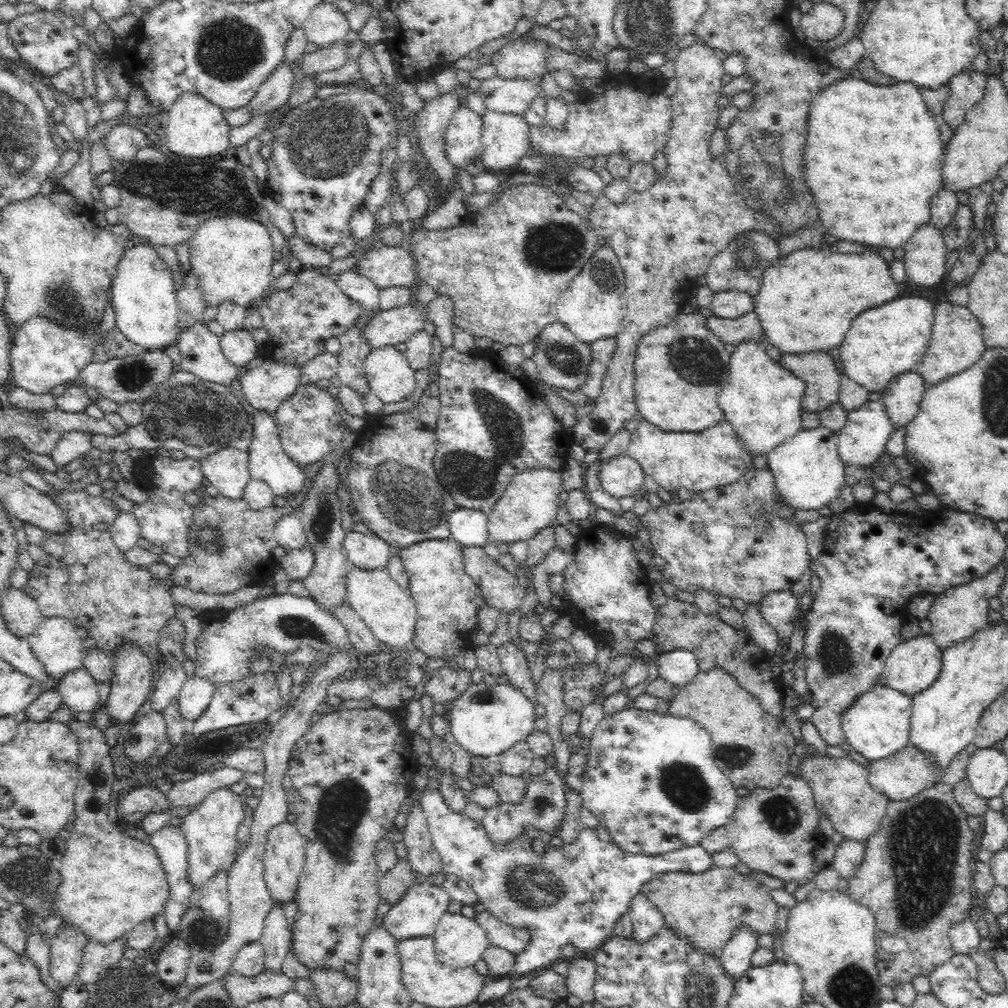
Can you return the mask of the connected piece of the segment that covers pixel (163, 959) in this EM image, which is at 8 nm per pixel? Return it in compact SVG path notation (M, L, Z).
M178 938L166 943L152 967L159 981L167 986L183 983L186 972L191 961L191 948Z

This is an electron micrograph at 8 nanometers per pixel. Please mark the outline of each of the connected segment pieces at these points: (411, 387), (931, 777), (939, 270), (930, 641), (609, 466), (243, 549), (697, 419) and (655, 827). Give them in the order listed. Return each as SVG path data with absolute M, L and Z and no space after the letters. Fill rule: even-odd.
M395 346L371 348L370 354L364 360L363 368L369 392L374 392L383 404L394 404L394 402L403 401L416 389L416 372L410 366L405 354L398 352Z
M909 743L904 750L882 760L870 761L869 782L870 785L879 793L889 798L889 801L909 800L924 790L933 788L941 783L945 772L938 765L936 757L930 751L918 749L912 743Z
M930 221L924 223L904 244L903 250L908 284L932 287L944 278L948 247L942 229Z
M930 634L903 640L892 650L884 666L882 675L886 679L886 685L910 696L924 692L936 682L942 670L942 652Z
M626 454L604 462L598 474L602 488L614 498L632 496L638 492L644 485L645 475L640 463Z
M220 493L214 497L201 494L199 503L193 506L190 556L172 568L172 576L162 580L163 586L167 590L172 586L182 586L206 594L226 594L244 586L263 588L279 566L272 557L272 549L278 546L273 535L274 525L282 516L295 514L297 510L289 504L254 510L243 497L229 499Z
M678 314L673 322L659 327L646 334L638 345L635 354L634 390L637 411L648 422L666 431L691 431L698 433L702 430L726 421L724 411L718 408L718 395L728 382L728 360L730 354L724 349L725 343L709 330L707 318L702 314Z
M631 706L631 708L623 708L616 712L605 714L603 719L597 724L592 736L590 737L590 745L587 755L586 772L581 775L583 806L586 810L593 814L600 826L607 828L612 836L612 842L615 843L621 850L630 852L631 854L658 855L666 854L672 850L684 849L692 846L697 846L710 832L725 825L736 811L739 796L736 794L735 785L726 774L714 764L712 752L710 752L712 744L710 744L710 734L698 726L695 720L690 717L684 718L680 716L658 713L658 711L647 711Z

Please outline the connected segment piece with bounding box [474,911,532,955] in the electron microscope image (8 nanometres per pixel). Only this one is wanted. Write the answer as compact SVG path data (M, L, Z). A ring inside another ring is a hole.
M483 911L476 914L475 922L478 922L486 932L489 946L502 947L512 951L515 955L522 952L532 940L532 930L530 926L516 927L509 923L501 922L490 912Z

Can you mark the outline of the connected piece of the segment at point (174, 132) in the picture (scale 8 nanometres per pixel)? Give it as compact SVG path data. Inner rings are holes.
M182 91L178 95L178 100L170 106L170 110L163 114L162 127L165 130L165 144L168 150L178 156L191 158L222 154L230 147L228 140L230 126L226 123L222 111L204 95L198 94L198 91Z

